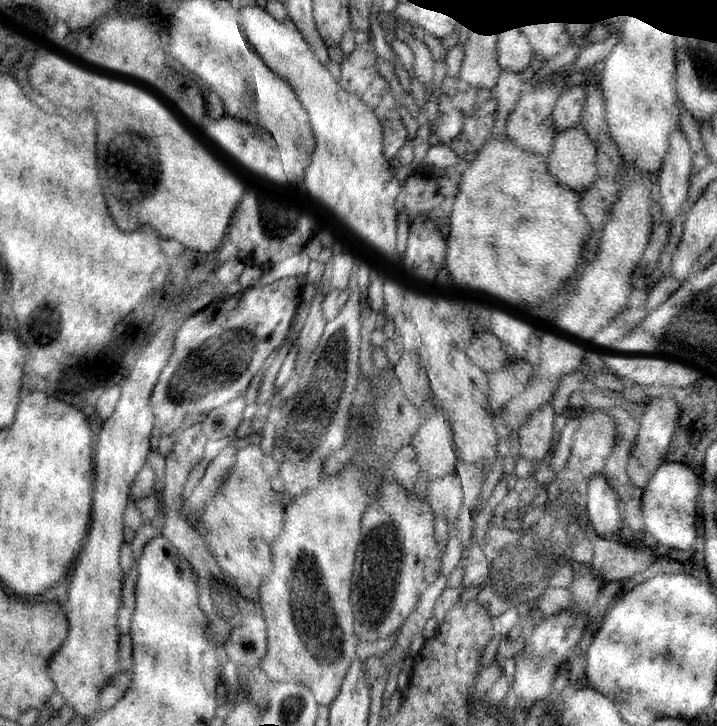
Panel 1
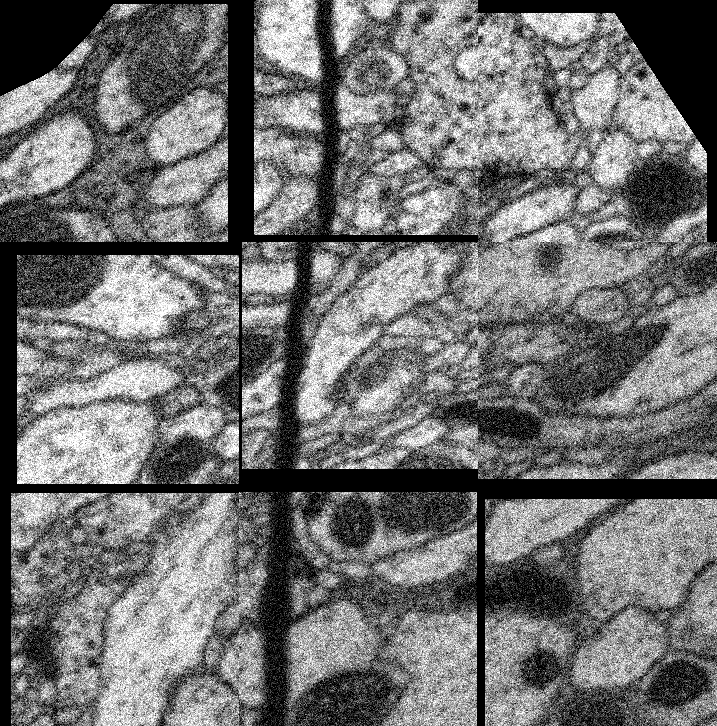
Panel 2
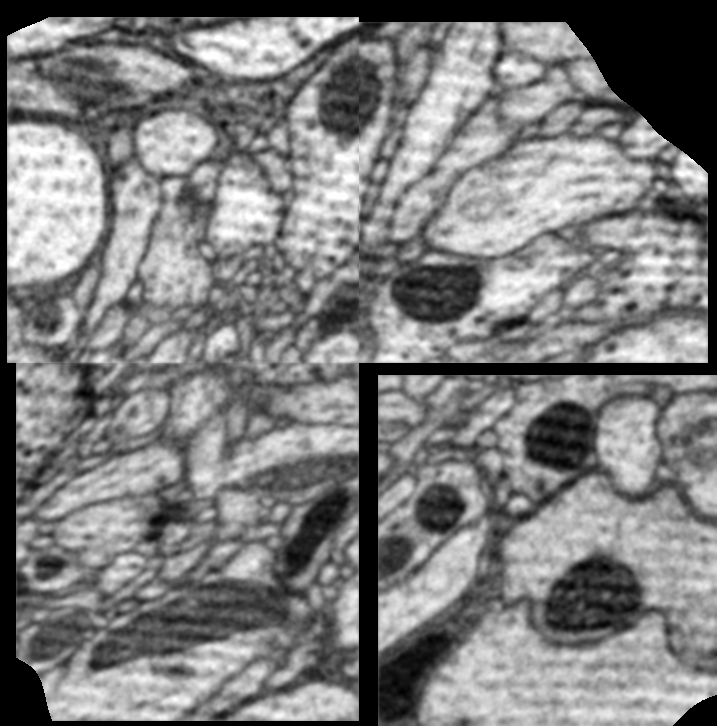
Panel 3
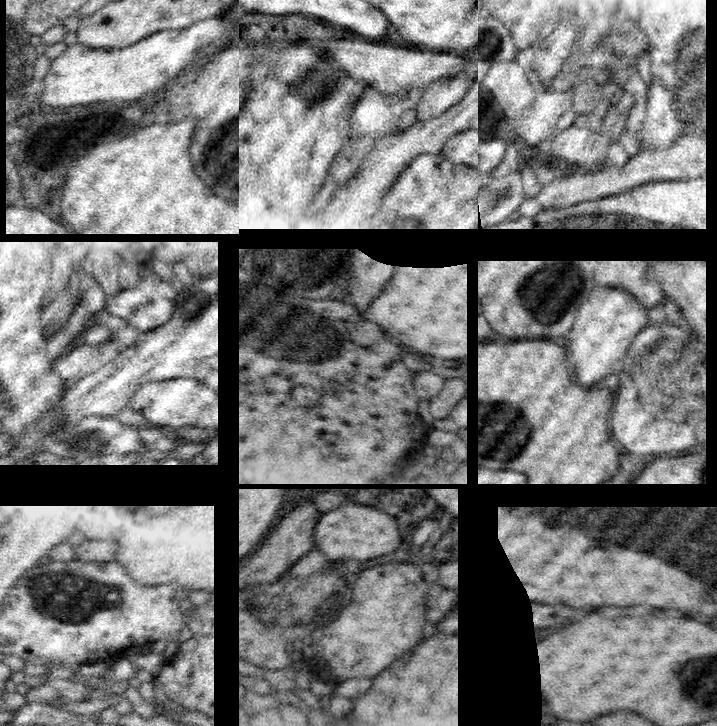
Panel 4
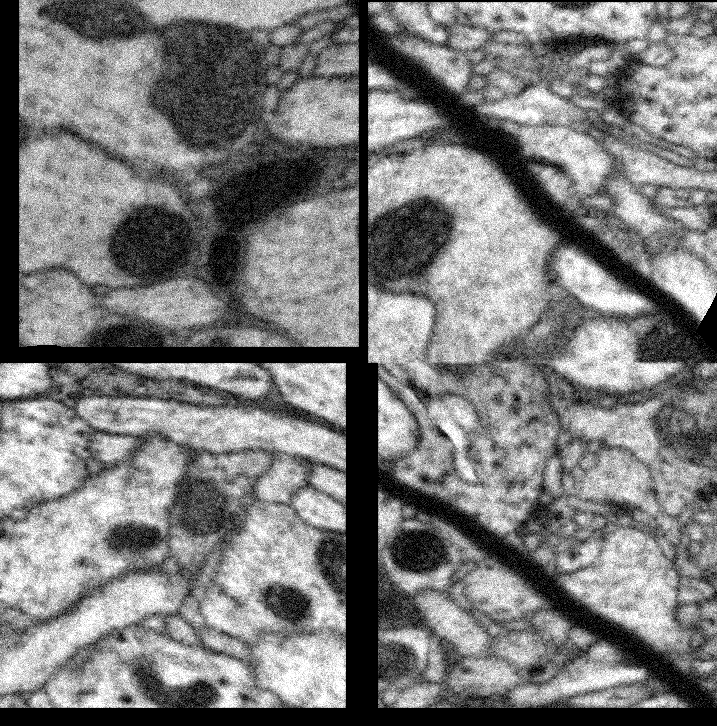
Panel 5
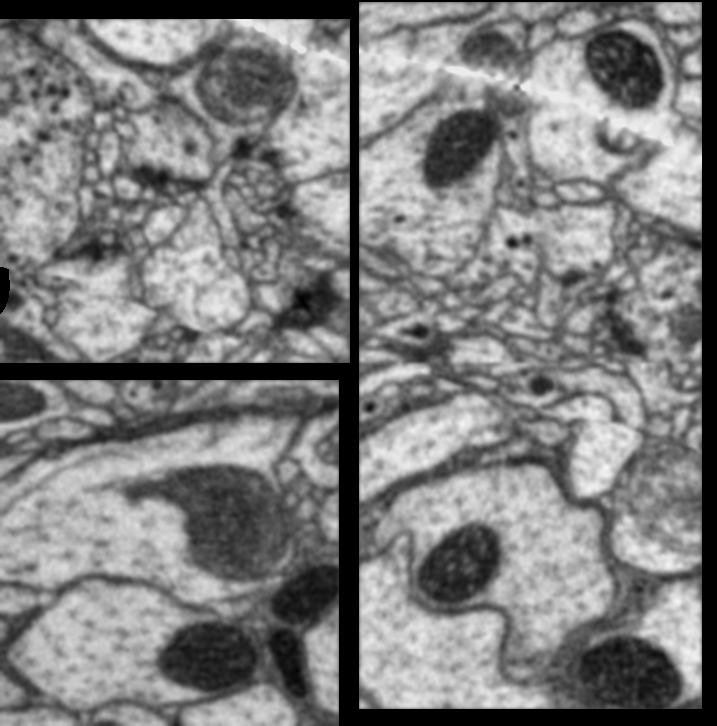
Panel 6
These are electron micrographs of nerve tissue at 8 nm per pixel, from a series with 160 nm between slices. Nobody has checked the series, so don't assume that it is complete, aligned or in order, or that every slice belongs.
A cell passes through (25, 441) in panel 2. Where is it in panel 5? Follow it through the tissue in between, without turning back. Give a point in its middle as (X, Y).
(335, 680)

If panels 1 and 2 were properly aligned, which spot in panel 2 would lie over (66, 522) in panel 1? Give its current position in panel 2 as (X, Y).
(662, 507)

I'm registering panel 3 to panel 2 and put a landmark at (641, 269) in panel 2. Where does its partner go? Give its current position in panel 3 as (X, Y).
(67, 607)

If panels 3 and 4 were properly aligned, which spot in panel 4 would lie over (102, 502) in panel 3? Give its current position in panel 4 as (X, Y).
(595, 62)

